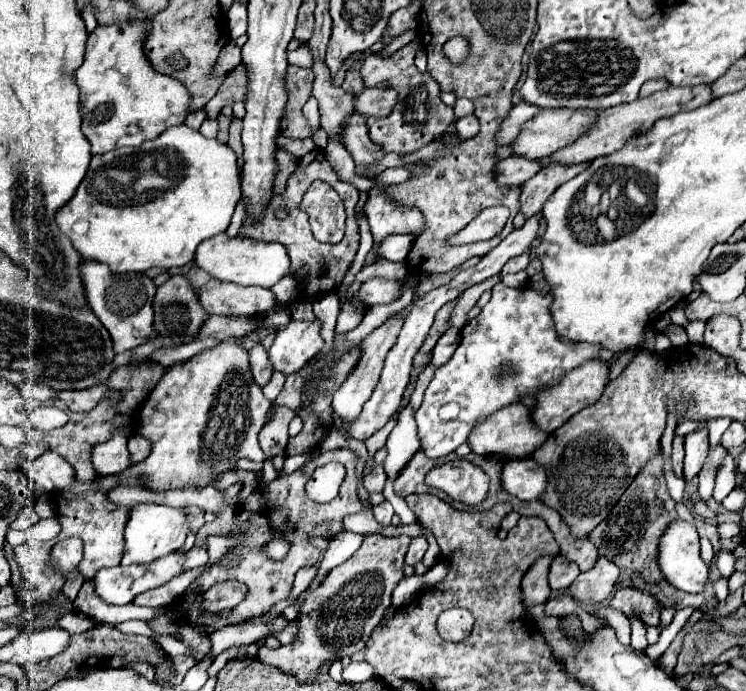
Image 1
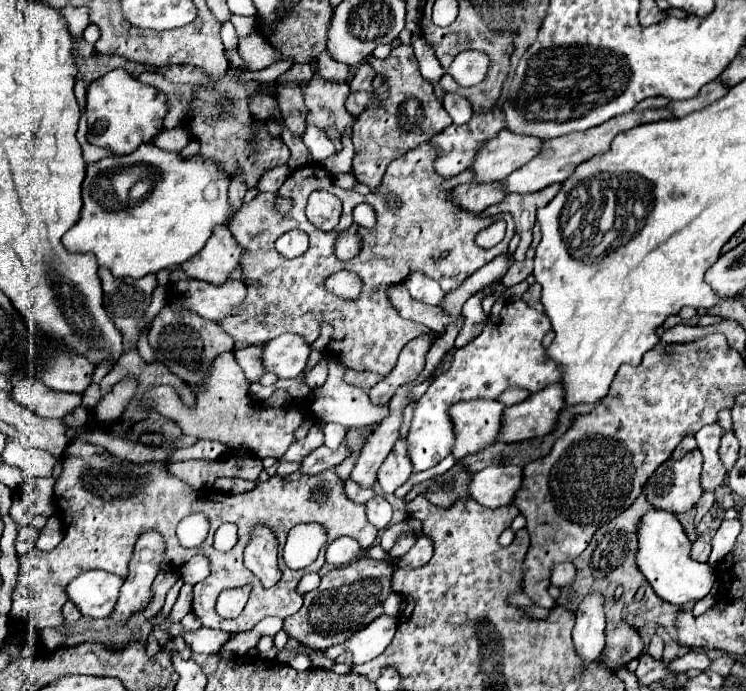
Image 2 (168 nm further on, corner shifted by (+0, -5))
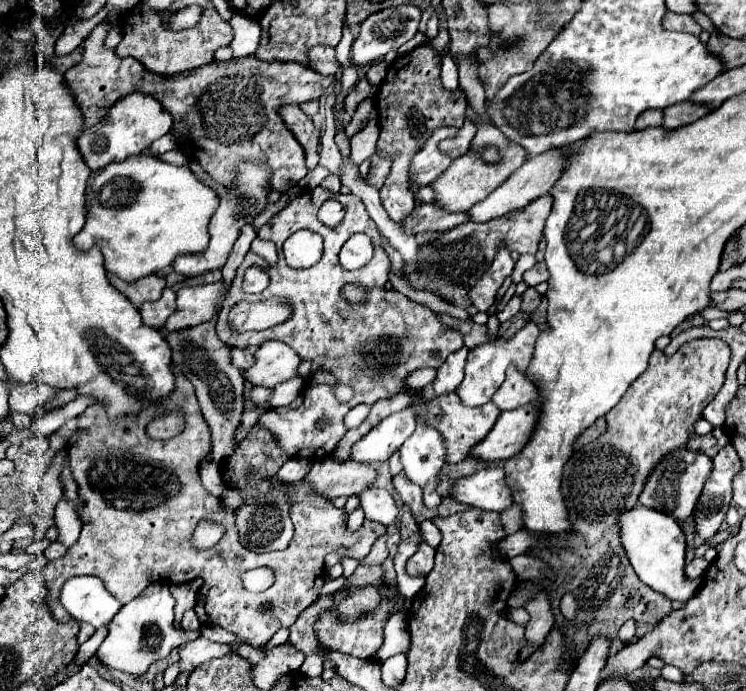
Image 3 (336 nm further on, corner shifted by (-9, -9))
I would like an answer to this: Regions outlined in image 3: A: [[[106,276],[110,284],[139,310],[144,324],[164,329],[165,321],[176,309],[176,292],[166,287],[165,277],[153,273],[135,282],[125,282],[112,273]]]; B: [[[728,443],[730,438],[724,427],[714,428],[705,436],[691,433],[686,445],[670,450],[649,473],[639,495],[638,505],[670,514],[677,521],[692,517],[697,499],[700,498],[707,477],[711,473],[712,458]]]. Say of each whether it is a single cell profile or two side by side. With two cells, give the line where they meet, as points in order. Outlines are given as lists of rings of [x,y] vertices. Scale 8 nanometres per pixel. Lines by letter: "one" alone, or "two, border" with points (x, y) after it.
A: two, border (166, 287), (157, 299), (145, 301), (138, 309)
B: two, border (686, 444), (690, 449), (702, 451), (711, 458)

